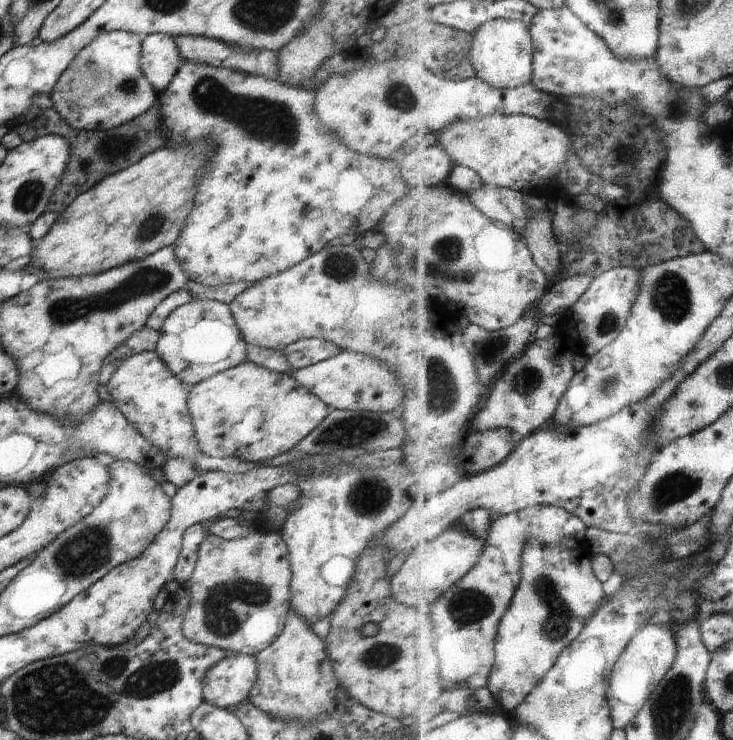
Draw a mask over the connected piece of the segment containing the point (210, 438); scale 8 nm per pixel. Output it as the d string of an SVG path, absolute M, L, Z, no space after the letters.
M250 362L215 374L190 386L188 391L187 405L202 455L242 457L242 462L264 462L292 450L332 410L289 373L277 373Z

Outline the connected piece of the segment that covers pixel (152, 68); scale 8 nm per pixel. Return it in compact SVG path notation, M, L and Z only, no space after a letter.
M164 33L143 37L141 42L141 69L146 80L161 93L184 63L175 38Z

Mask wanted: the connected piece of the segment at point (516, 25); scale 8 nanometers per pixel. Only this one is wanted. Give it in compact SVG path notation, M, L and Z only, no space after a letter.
M497 18L485 22L475 34L471 52L474 74L499 89L515 89L533 82L537 50L531 27L516 19Z

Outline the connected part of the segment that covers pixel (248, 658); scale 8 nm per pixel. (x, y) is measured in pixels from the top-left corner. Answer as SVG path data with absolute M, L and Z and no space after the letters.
M230 655L213 664L205 674L202 685L202 698L207 703L226 709L247 700L249 690L257 681L257 662L252 655Z

